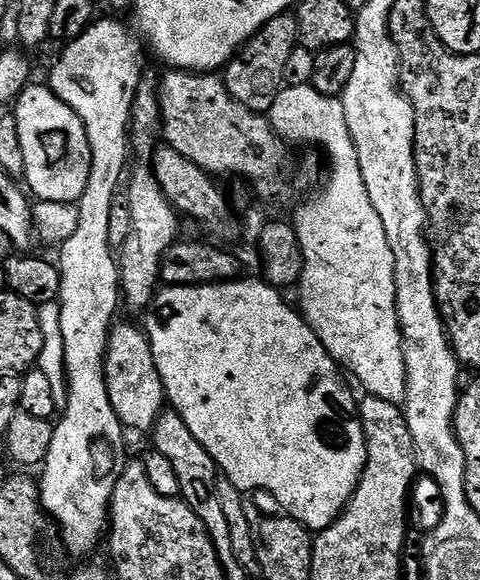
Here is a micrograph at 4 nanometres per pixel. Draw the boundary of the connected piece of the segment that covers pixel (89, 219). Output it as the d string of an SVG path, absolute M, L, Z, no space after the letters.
M102 18L93 21L87 32L61 49L64 51L61 52L60 59L53 64L52 71L46 78L47 85L52 87L58 100L62 100L62 104L69 106L82 120L92 149L90 180L78 203L78 229L58 250L58 265L62 276L58 301L62 316L62 344L66 348L64 372L68 379L68 403L62 408L62 413L55 423L54 440L50 440L50 452L42 465L44 475L39 475L38 478L40 503L43 504L49 518L54 519L60 527L60 532L64 535L64 547L73 559L84 558L87 554L94 553L100 537L101 542L105 537L110 526L112 493L118 484L118 476L122 476L125 466L130 461L128 446L124 443L126 428L118 420L106 388L104 353L108 347L108 334L114 325L112 317L115 316L116 309L121 309L122 306L120 268L114 247L110 244L110 208L114 208L114 200L122 190L122 179L129 169L128 142L124 139L124 129L129 129L130 126L132 101L142 71L139 40L122 23L115 22L112 18Z

